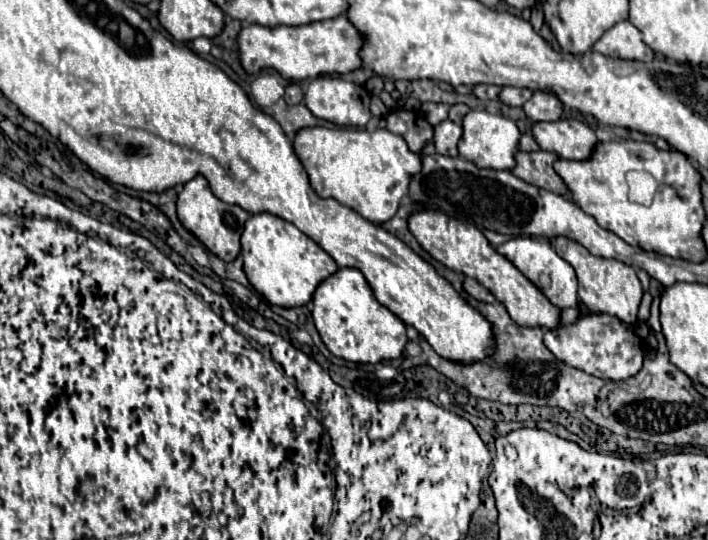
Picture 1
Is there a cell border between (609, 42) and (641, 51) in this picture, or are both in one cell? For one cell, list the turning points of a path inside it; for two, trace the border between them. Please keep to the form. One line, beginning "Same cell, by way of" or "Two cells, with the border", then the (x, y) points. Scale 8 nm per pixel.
Same cell, by way of (625, 46)

